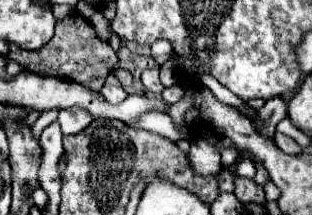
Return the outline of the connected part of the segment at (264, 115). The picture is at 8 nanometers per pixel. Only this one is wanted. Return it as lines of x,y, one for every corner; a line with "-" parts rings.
281,96
271,98
265,102
265,106
257,112
257,118
253,118
259,128
263,128
263,132
267,132
267,136
273,138
275,134
275,126
287,116
287,104

